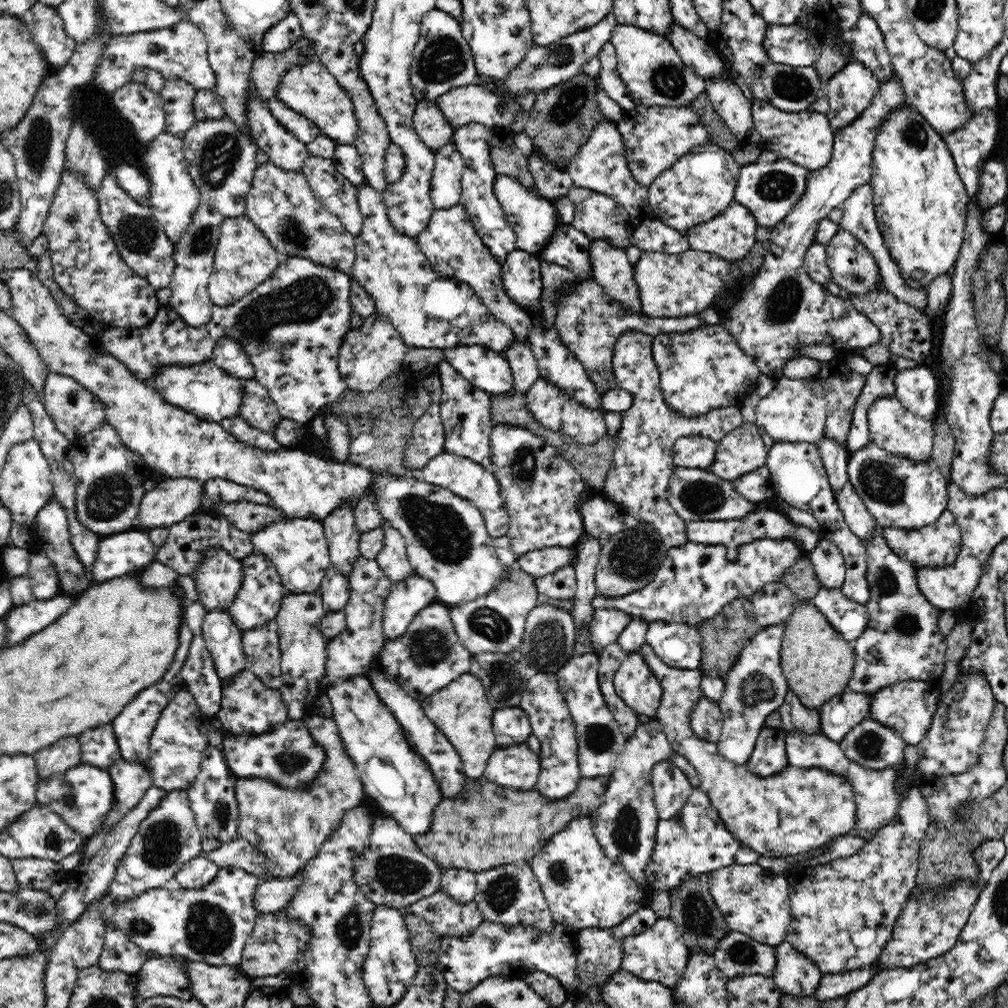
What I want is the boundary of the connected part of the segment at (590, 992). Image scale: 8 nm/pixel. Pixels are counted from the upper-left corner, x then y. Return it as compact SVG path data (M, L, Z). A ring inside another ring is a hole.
M646 905L633 912L632 916L626 917L626 920L620 926L614 926L614 928L582 928L582 930L577 931L576 970L579 976L580 988L575 992L576 996L586 1002L604 1003L604 997L602 997L601 990L599 990L599 985L606 985L610 980L610 976L621 970L623 938L642 934L646 928L656 924L656 920L659 920L656 912Z

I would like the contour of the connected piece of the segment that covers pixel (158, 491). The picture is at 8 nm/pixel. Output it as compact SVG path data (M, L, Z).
M188 477L168 478L148 487L140 501L137 527L170 527L201 510L203 483Z

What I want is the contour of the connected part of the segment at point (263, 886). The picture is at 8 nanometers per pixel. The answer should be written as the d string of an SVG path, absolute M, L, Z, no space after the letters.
M303 868L292 878L260 881L253 894L253 907L257 914L276 914L285 909L303 881Z

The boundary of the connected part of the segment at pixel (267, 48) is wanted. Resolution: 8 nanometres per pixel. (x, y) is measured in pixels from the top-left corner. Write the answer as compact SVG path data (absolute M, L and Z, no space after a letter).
M291 10L284 20L270 28L262 40L262 52L280 53L288 50L303 36L299 18Z

